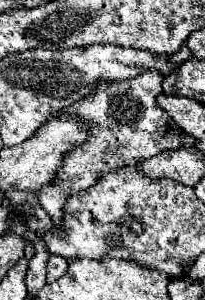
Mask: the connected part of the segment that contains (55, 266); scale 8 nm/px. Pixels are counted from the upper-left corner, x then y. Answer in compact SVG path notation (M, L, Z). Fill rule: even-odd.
M51 254L49 262L47 262L47 282L55 282L65 272L67 272L67 260Z

